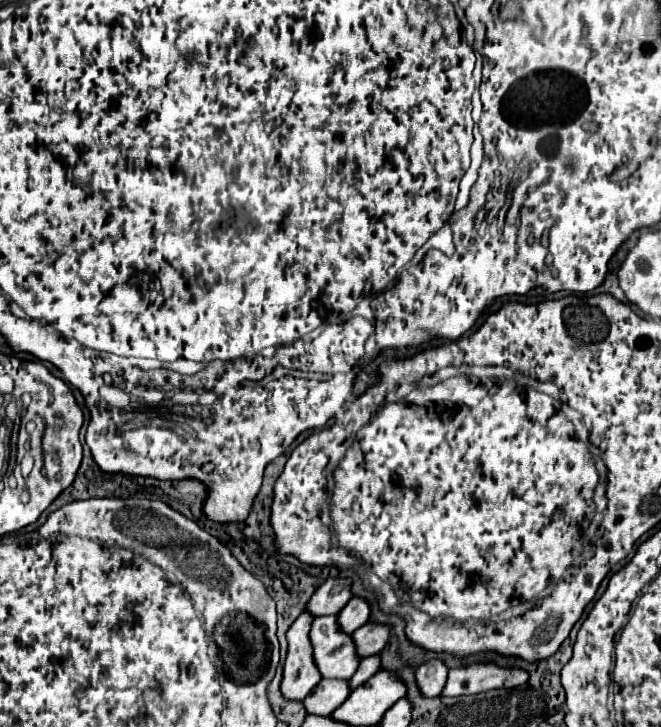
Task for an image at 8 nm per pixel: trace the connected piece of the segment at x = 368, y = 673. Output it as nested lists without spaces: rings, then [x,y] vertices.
[[[372,655],[368,659],[360,659],[360,665],[358,665],[358,671],[350,677],[350,689],[354,691],[356,687],[360,687],[362,683],[366,683],[374,673],[380,671],[380,657],[378,655]]]

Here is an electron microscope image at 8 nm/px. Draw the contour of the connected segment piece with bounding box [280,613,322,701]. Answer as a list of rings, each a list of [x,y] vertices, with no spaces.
[[[302,613],[292,627],[288,629],[288,655],[284,663],[284,675],[280,683],[280,691],[284,699],[302,701],[322,679],[318,675],[318,667],[314,667],[314,659],[310,655],[310,623],[312,617]]]

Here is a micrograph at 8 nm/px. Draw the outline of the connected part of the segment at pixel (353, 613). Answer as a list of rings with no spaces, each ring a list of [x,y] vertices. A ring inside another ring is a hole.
[[[350,599],[346,603],[346,607],[338,613],[338,627],[340,631],[352,635],[358,627],[362,627],[364,623],[368,623],[368,617],[370,617],[370,607],[364,599]]]

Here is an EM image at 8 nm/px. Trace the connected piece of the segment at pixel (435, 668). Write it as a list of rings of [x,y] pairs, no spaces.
[[[432,659],[416,669],[416,683],[422,697],[438,697],[446,685],[448,667],[440,659]]]

